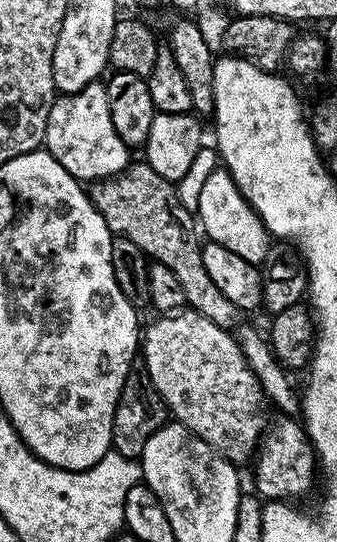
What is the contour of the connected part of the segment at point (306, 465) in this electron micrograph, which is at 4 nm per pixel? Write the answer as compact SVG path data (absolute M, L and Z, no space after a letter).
M296 417L275 418L265 431L252 463L255 490L265 500L297 500L293 498L312 492L313 481L319 478L319 463L304 425Z

